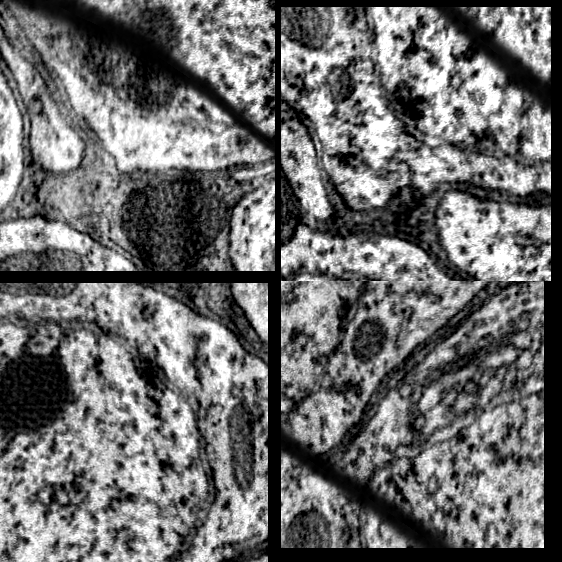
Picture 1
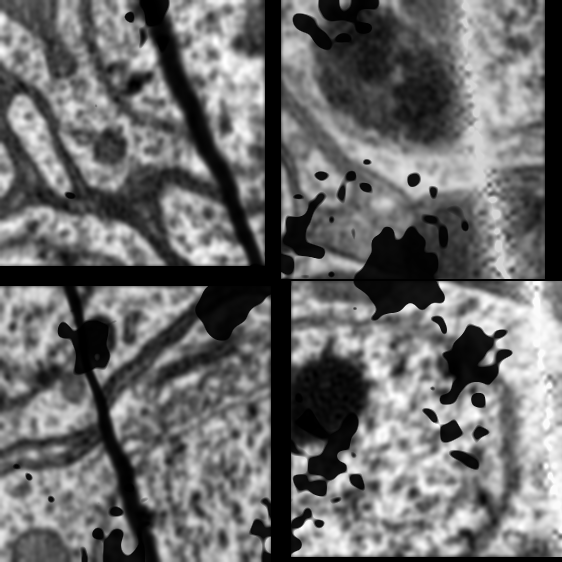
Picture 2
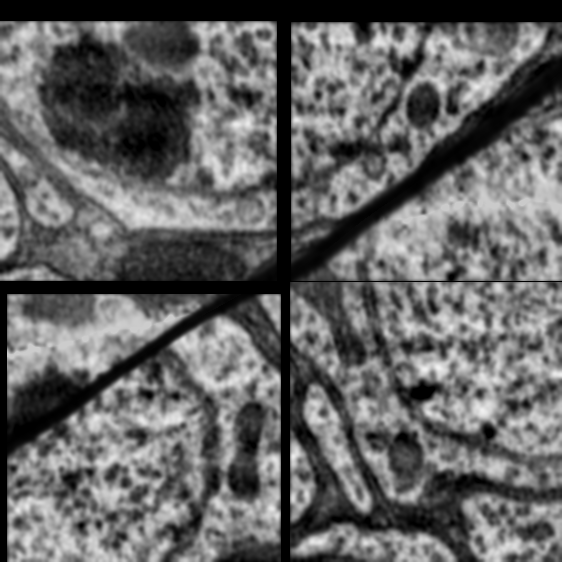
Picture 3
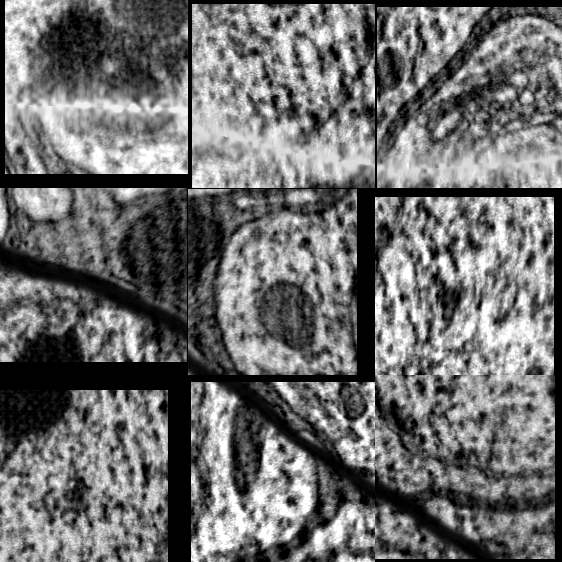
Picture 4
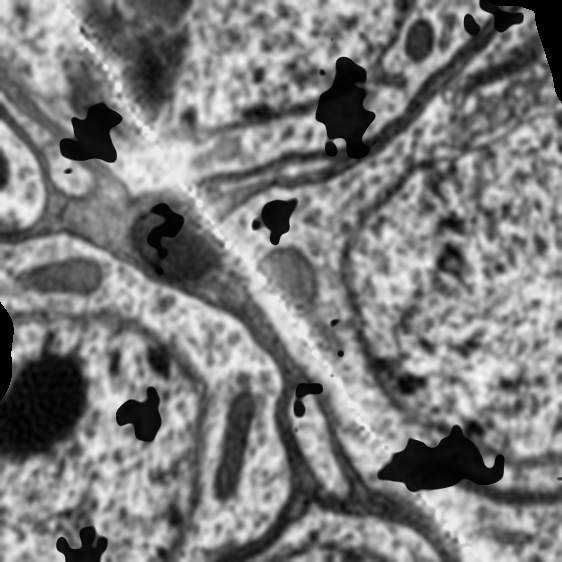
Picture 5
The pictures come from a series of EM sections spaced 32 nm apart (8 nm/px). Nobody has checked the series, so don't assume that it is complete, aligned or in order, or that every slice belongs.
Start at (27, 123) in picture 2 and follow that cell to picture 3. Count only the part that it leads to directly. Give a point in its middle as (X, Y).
(319, 412)

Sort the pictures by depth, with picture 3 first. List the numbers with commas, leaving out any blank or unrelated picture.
3, 2, 5, 1, 4

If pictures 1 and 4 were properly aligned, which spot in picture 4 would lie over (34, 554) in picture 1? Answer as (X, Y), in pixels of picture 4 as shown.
(40, 560)

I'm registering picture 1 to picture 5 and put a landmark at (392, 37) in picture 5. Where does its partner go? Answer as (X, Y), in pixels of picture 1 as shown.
(335, 343)

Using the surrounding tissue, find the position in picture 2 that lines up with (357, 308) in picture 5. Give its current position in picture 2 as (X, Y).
(92, 19)

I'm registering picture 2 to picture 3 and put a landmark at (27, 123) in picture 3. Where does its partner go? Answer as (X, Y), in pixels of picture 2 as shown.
(297, 80)

